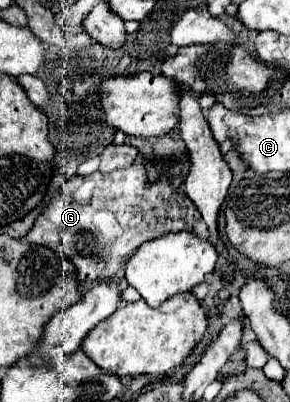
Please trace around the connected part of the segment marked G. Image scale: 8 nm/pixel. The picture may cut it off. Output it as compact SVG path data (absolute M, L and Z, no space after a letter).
M138 155L128 169L108 175L96 171L88 177L76 175L68 179L62 189L42 207L40 217L36 217L24 241L48 247L58 255L64 255L64 259L72 259L76 279L80 287L86 289L86 283L90 285L112 279L142 243L166 233L192 231L194 223L200 219L196 205L182 189L172 191L166 177L154 185L148 185L148 165L150 159Z

